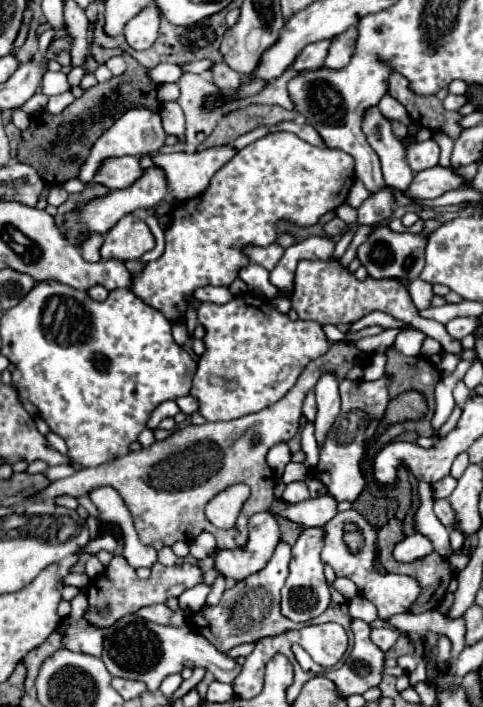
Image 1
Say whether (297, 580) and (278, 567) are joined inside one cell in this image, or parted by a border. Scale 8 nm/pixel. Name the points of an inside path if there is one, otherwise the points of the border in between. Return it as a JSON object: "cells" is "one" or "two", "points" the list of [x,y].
{"cells":"two","points":[[292,547],[289,573],[281,592],[281,612],[287,618],[293,620],[293,622],[304,622],[307,624]]}

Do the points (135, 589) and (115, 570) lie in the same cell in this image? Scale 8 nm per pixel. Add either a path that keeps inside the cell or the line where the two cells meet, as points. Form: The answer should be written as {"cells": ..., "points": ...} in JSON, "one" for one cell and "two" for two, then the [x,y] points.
{"cells":"one","points":[[126,580]]}

